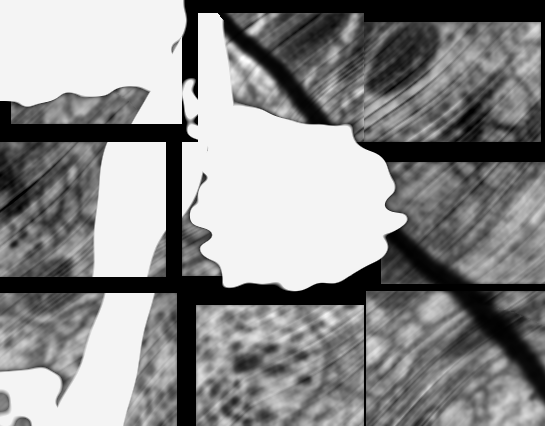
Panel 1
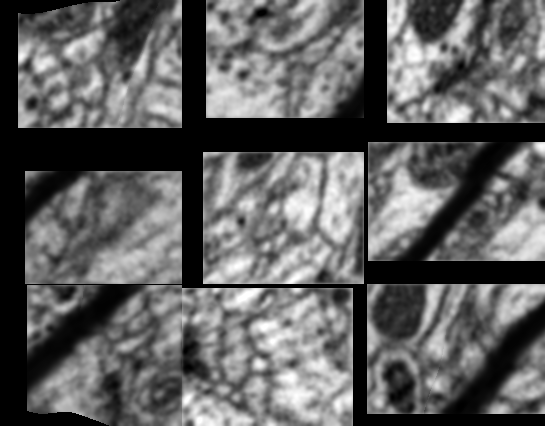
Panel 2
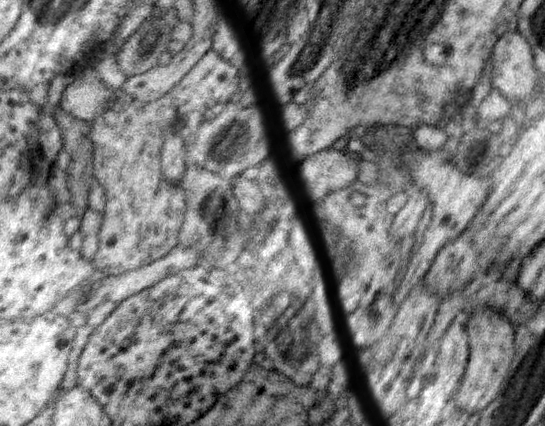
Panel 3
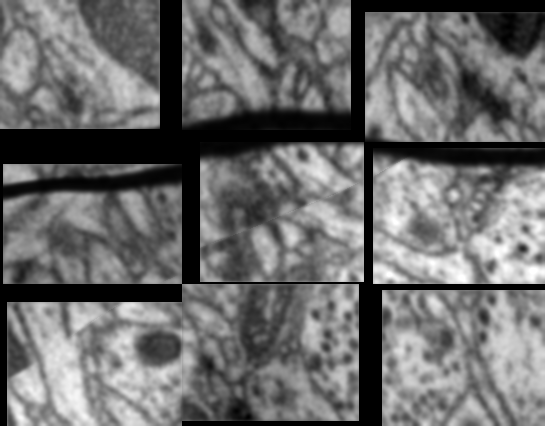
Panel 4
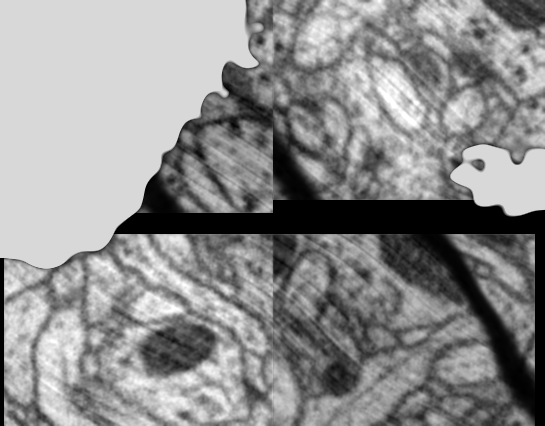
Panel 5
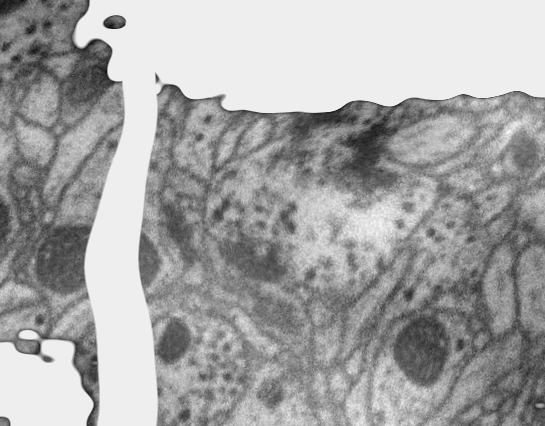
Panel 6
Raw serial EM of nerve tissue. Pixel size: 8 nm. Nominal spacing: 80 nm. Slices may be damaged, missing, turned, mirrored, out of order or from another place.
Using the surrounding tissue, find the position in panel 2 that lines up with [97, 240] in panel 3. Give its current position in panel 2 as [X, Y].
[259, 402]

